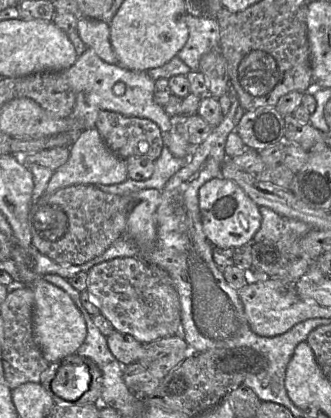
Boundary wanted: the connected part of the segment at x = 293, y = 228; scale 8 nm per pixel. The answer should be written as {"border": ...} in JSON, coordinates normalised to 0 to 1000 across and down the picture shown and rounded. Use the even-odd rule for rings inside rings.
{"border":[[[789,493],[782,502],[792,531],[764,569],[767,579],[840,577],[867,560],[915,565],[940,550],[931,536],[843,514],[816,498]]]}

